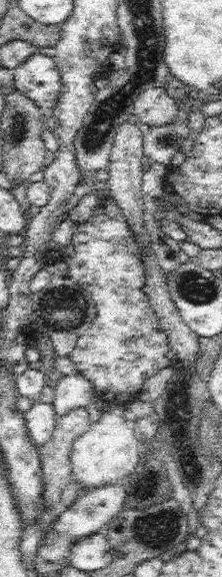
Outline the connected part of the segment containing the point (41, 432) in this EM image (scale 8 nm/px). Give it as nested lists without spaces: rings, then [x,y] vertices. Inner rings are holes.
[[[35,403],[25,413],[25,419],[32,444],[40,447],[50,441],[57,423],[52,403]]]

